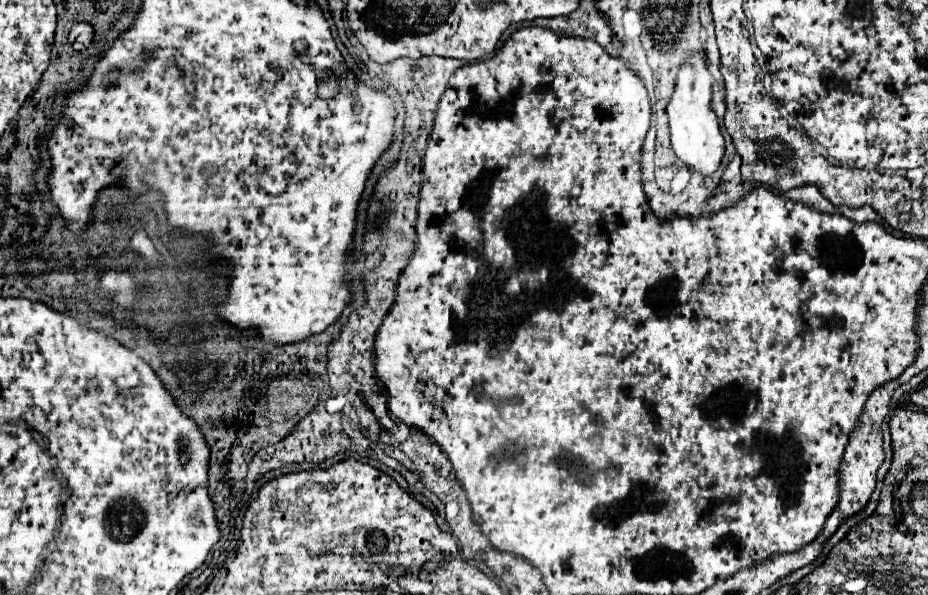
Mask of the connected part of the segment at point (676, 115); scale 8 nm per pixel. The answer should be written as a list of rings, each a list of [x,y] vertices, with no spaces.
[[[692,56],[686,60],[678,72],[676,90],[668,104],[668,118],[670,118],[670,136],[672,148],[676,156],[694,172],[702,176],[712,176],[724,158],[724,138],[720,134],[718,116],[712,110],[712,76],[708,72],[708,64],[702,56]]]

